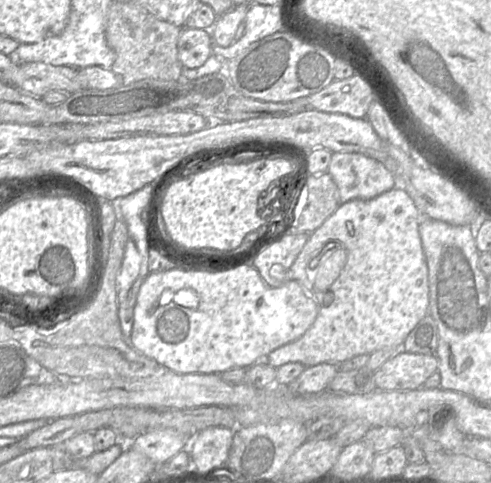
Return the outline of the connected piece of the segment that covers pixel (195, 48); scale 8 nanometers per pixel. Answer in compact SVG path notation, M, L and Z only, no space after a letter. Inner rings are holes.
M182 27L177 50L178 59L183 67L194 69L202 66L212 55L208 31Z

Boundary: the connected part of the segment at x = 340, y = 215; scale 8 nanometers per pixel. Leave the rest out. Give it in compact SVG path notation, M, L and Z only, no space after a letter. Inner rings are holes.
M396 186L393 189L382 193L381 195L370 200L354 199L341 204L336 211L328 217L324 223L309 235L303 249L290 267L290 279L297 280L303 288L309 291L317 304L317 317L312 326L298 339L280 346L270 352L266 359L267 363L274 368L278 368L289 362L300 362L306 367L314 366L320 363L332 363L339 365L341 362L362 354L371 354L376 350L384 348L401 348L409 333L415 326L429 313L429 284L428 284L428 266L422 247L421 237L419 234L419 224L422 215L410 195L403 187ZM329 242L337 243L343 246L348 254L347 263L337 280L325 291L316 291L313 284L307 277L307 267L310 261L317 257L320 251Z

